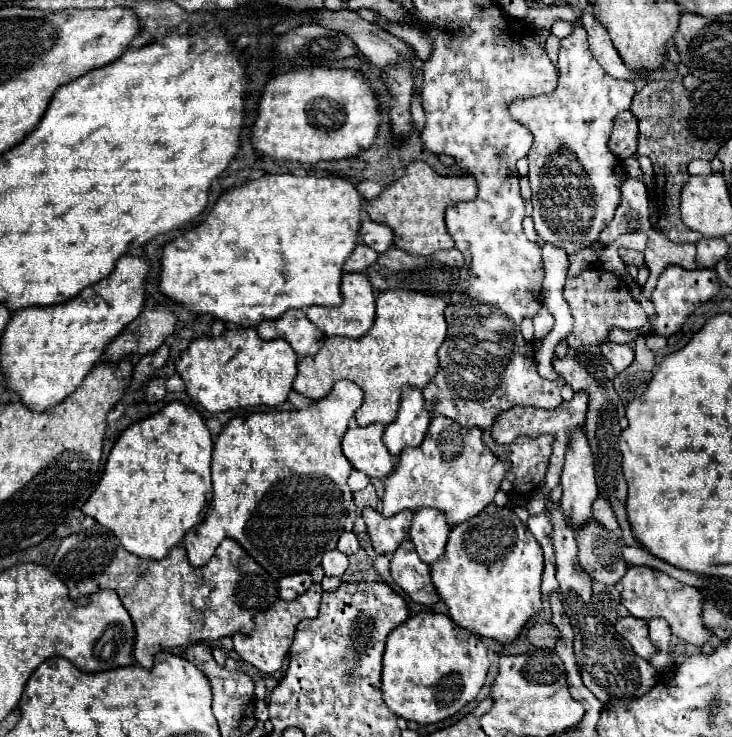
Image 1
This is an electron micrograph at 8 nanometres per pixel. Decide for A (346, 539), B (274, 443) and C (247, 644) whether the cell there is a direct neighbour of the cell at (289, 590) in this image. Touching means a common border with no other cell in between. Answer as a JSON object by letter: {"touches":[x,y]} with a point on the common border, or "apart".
{"A":"apart","B":{"touches":[294,574]},"C":{"touches":[296,596]}}

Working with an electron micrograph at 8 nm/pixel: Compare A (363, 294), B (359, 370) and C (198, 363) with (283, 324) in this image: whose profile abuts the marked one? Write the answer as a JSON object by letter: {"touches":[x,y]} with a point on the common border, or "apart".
{"A":{"touches":[315,325]},"B":{"touches":[316,352]},"C":{"touches":[278,338]}}

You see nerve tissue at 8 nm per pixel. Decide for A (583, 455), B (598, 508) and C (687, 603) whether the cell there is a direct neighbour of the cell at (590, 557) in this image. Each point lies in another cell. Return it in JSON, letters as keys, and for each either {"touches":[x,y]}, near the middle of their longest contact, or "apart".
{"A":{"touches":[583,523]},"B":{"touches":[605,526]},"C":{"touches":[624,574]}}

